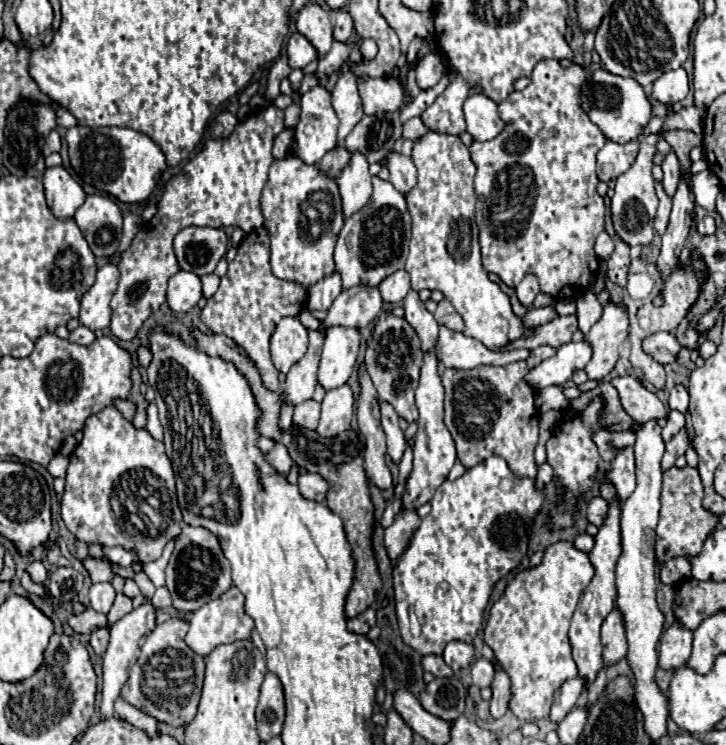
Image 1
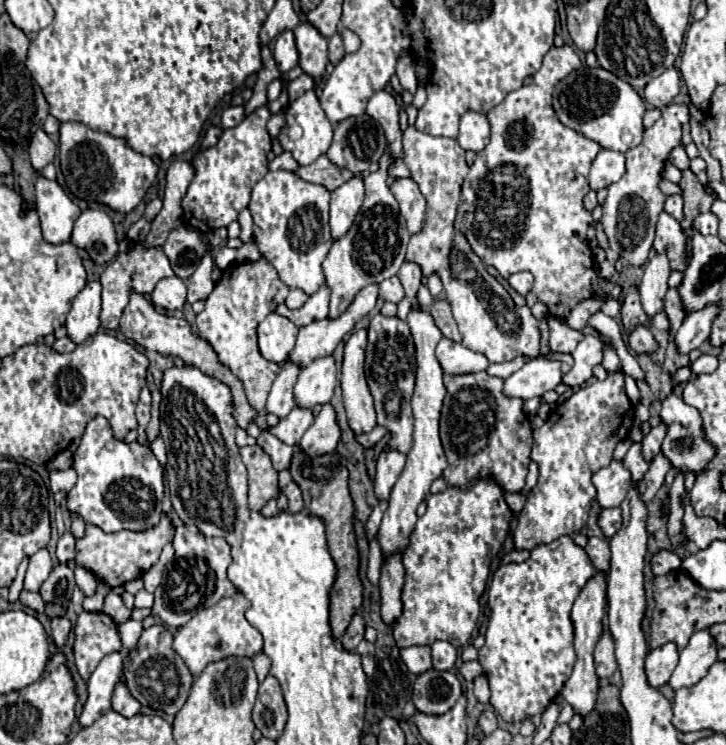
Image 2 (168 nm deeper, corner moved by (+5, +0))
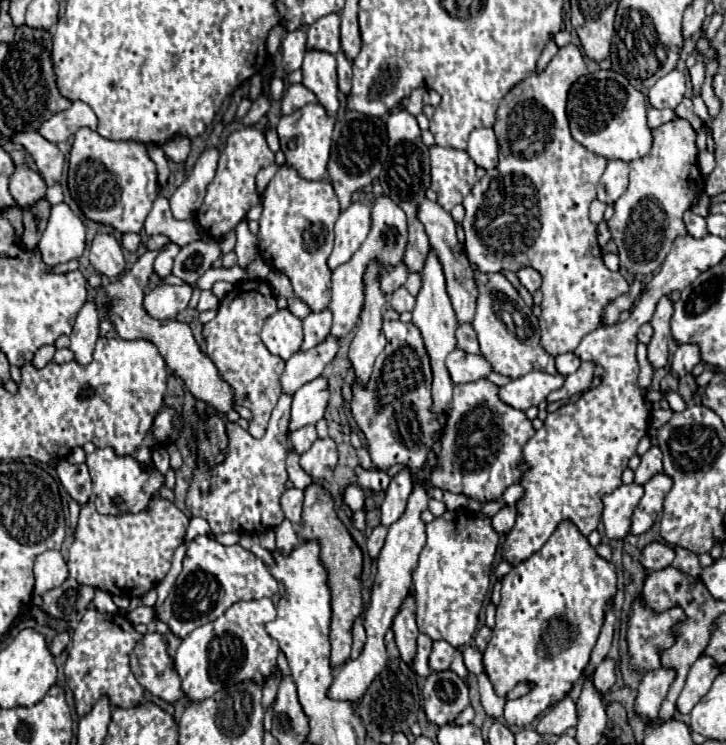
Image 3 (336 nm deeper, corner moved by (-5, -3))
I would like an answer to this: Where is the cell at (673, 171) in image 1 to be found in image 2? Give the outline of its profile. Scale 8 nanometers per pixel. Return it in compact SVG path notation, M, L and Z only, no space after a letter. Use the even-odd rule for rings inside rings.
M679 194L669 196L665 202L665 212L669 212L675 220L683 220L683 198Z

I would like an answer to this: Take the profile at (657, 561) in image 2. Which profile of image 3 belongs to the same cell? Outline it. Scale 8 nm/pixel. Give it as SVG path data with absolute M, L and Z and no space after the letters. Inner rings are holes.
M651 543L643 549L641 555L641 563L647 571L661 571L669 565L673 565L675 561L675 549L663 543Z

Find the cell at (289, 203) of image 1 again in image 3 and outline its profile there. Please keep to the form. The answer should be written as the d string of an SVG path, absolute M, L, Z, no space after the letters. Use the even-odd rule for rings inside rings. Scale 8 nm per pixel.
M287 165L279 167L265 189L257 233L263 257L271 257L273 267L289 277L295 295L305 301L311 311L323 311L331 301L331 269L327 259L333 251L333 225L339 211L339 199L329 181L307 181Z

